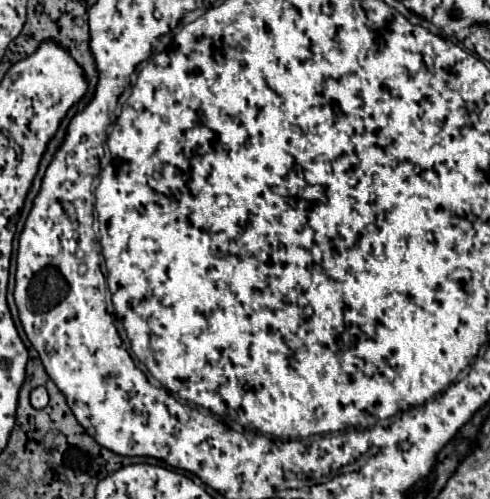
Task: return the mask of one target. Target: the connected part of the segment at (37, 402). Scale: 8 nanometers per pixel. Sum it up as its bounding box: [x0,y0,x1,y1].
[31,386,49,408]

